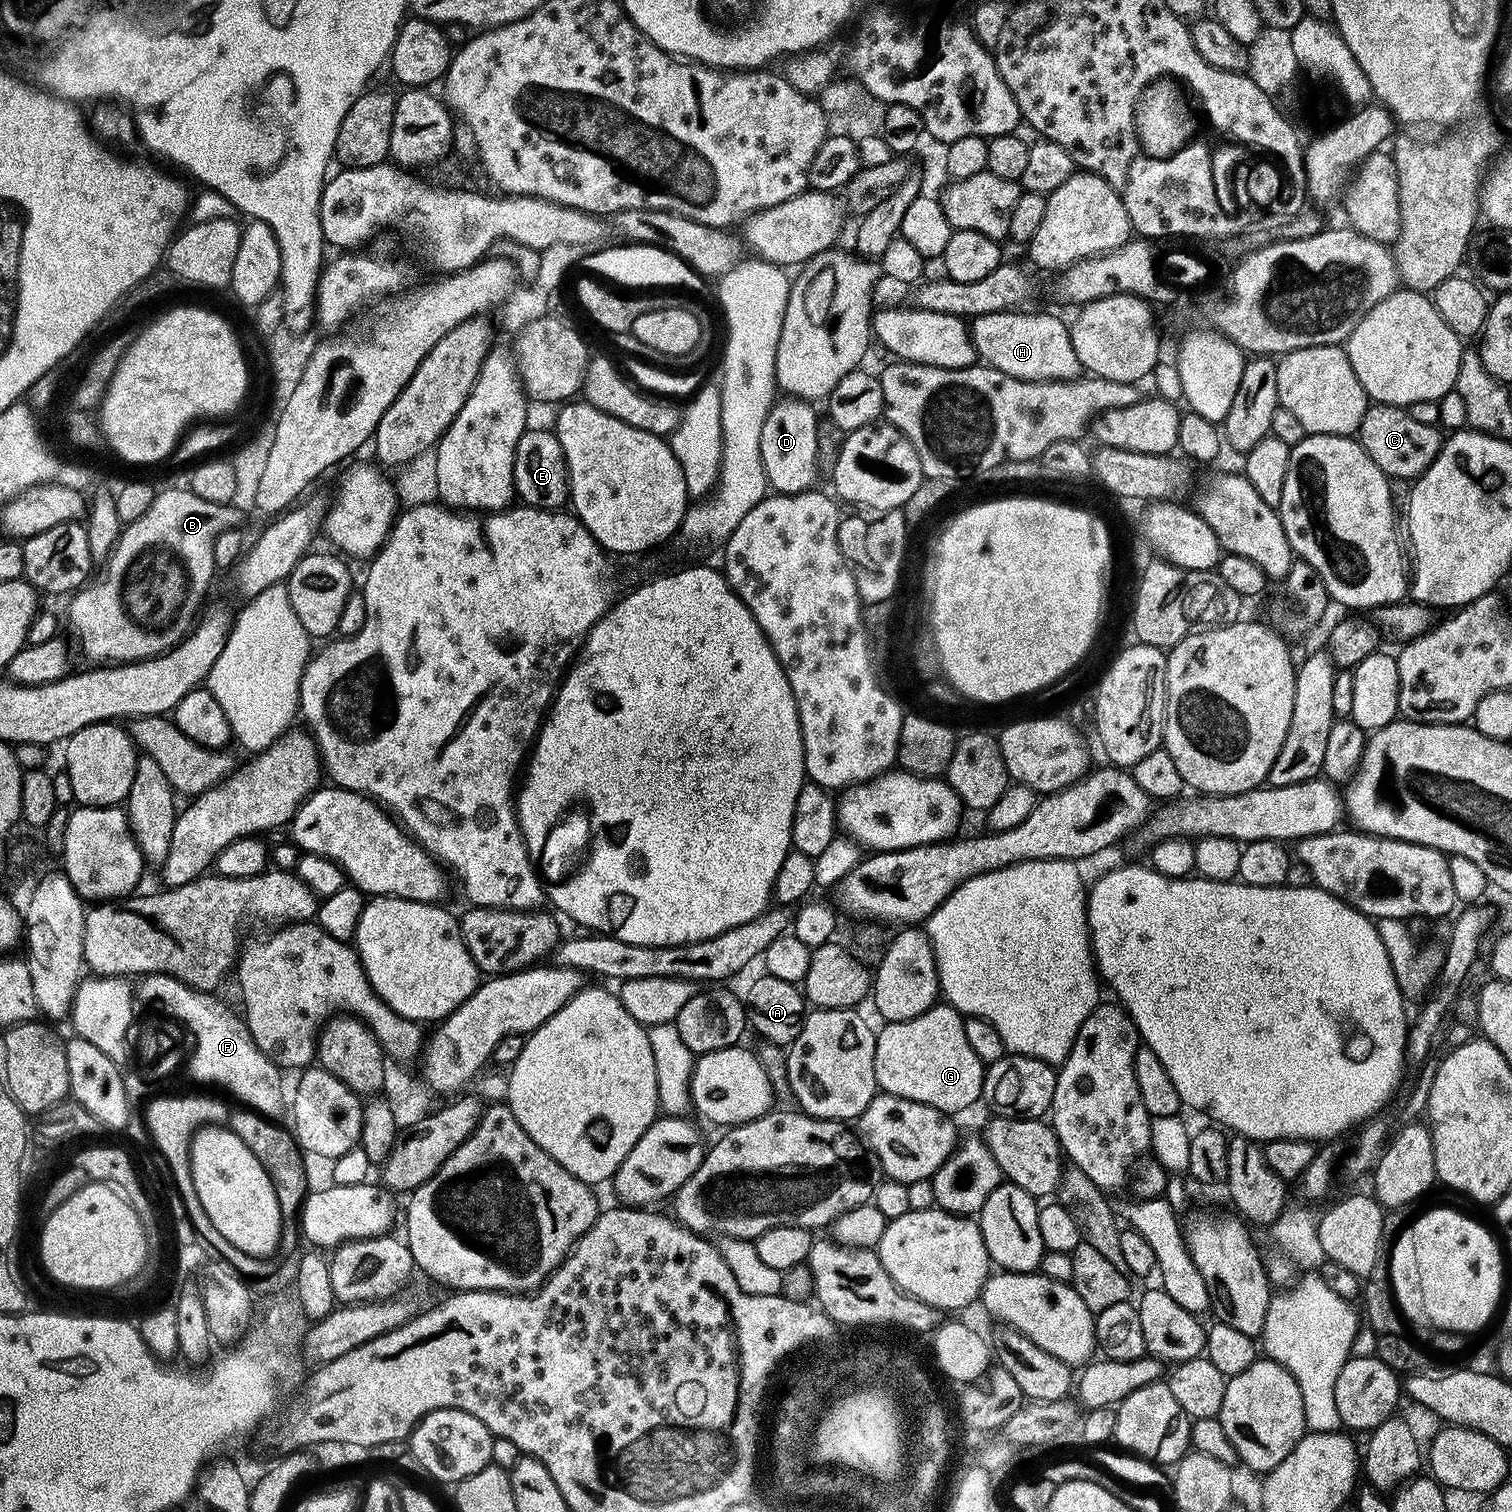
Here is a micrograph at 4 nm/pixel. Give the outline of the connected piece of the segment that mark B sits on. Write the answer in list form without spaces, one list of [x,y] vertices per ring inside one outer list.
[[[187,486],[157,491],[154,502],[150,502],[150,510],[146,510],[142,518],[123,525],[108,560],[95,573],[94,579],[67,601],[68,624],[85,658],[96,660],[92,662],[135,662],[150,660],[176,647],[189,635],[191,628],[188,627],[191,624],[193,627],[201,611],[200,603],[212,584],[208,576],[192,576],[192,568],[215,569],[214,538],[225,528],[245,527],[245,522],[246,512],[238,504],[206,502],[206,498],[198,498]]]

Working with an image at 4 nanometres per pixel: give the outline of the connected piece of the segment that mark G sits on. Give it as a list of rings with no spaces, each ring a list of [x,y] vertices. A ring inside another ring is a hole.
[[[937,1002],[930,1010],[918,1014],[918,1018],[893,1024],[885,1023],[883,1027],[884,1029],[876,1032],[874,1050],[874,1074],[881,1093],[922,1102],[949,1114],[957,1114],[956,1112],[962,1111],[963,1108],[970,1107],[975,1100],[981,1099],[986,1065],[978,1058],[978,1054],[974,1054],[974,1050],[970,1050],[970,1042],[966,1042],[964,1016],[951,1004]]]

